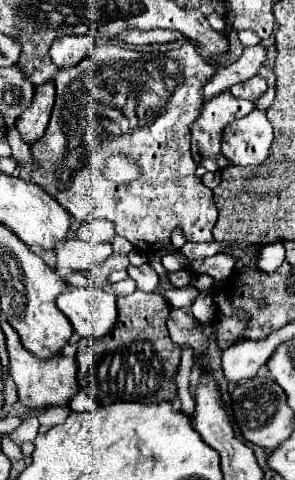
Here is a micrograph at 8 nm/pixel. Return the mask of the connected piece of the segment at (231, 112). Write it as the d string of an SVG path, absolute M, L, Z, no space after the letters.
M224 91L204 103L202 117L192 127L192 157L208 171L220 171L228 167L228 159L222 155L222 135L228 123L248 115L254 109L250 101L236 99L230 91Z

